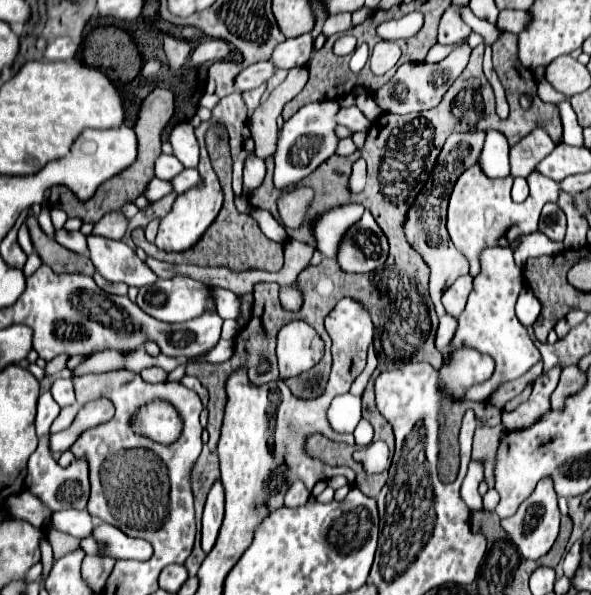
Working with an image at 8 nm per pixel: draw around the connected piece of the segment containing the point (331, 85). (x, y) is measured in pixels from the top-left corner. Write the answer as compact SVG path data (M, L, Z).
M333 35L331 39L325 41L325 45L323 45L319 51L313 53L311 63L309 63L309 81L307 81L305 89L303 89L295 99L291 99L291 101L285 105L283 115L281 115L285 121L287 121L291 115L295 115L295 113L297 113L303 105L307 105L307 103L323 101L323 99L335 99L335 101L339 101L341 95L347 95L355 85L367 89L369 93L371 93L371 91L375 93L375 91L381 87L381 83L385 83L385 77L387 77L387 75L383 75L383 77L375 77L373 73L357 73L357 75L355 75L355 73L349 69L349 59L351 59L351 55L337 57L337 55L333 53L333 43L335 43L335 41L337 41L337 37Z

